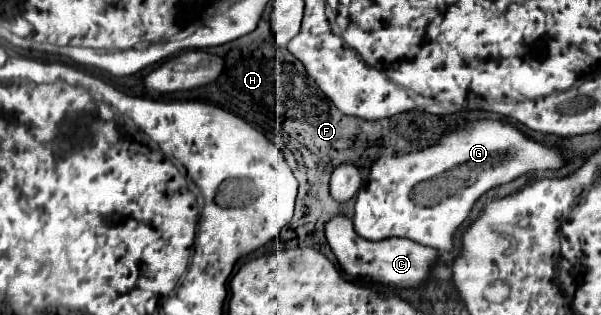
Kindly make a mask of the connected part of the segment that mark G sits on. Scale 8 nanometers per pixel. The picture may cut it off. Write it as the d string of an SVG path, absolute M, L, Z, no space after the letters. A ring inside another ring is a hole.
M477 120L463 130L445 134L437 146L423 148L403 156L383 156L371 166L371 174L355 200L355 232L367 240L383 240L391 236L409 238L423 246L431 246L449 252L453 246L455 230L467 220L473 204L493 186L505 184L529 170L555 170L563 166L563 158L557 148L547 148L507 122Z

